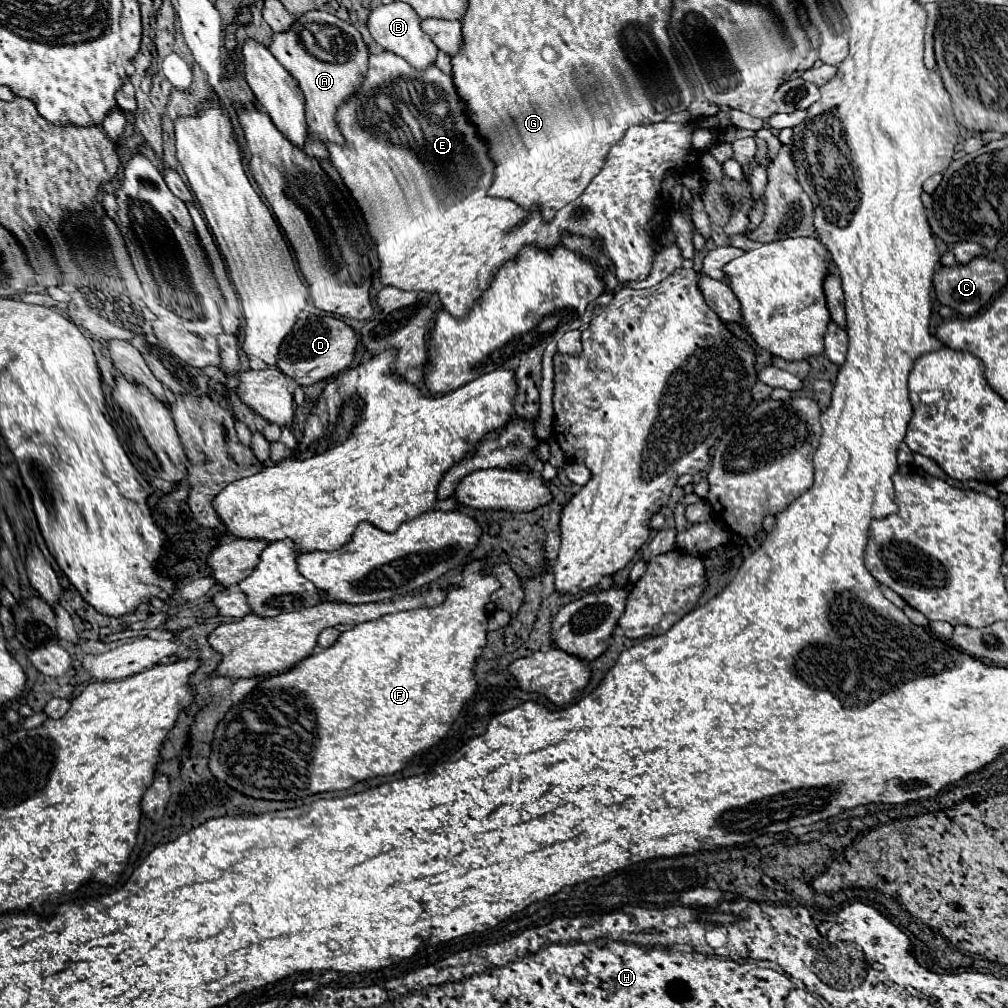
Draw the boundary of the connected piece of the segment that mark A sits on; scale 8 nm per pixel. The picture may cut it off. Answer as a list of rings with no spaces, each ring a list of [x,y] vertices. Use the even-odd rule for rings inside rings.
[[[318,11],[318,21],[312,21],[310,15],[304,15],[304,17],[296,19],[296,23],[286,33],[274,33],[268,51],[298,81],[298,87],[304,93],[308,141],[324,141],[324,143],[342,145],[344,139],[334,123],[336,107],[340,103],[344,103],[346,99],[350,99],[354,91],[358,91],[362,77],[368,69],[368,49],[360,37],[360,33],[352,25],[346,25],[344,21],[340,21],[338,17],[334,17],[330,13],[322,13],[322,11]],[[302,25],[304,25],[304,29],[302,29]],[[306,29],[312,33],[312,37],[320,49],[328,49],[336,55],[336,61],[316,59],[316,55],[312,55],[306,49],[306,45],[304,45],[306,43]]]

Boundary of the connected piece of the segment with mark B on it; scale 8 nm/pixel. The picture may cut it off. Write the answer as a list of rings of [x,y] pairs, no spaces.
[[[392,1],[388,5],[380,5],[370,11],[368,17],[368,29],[372,39],[382,45],[386,51],[396,53],[404,61],[408,61],[414,69],[426,69],[436,59],[436,45],[430,41],[430,37],[420,29],[420,17],[414,13],[414,9],[402,1]]]

